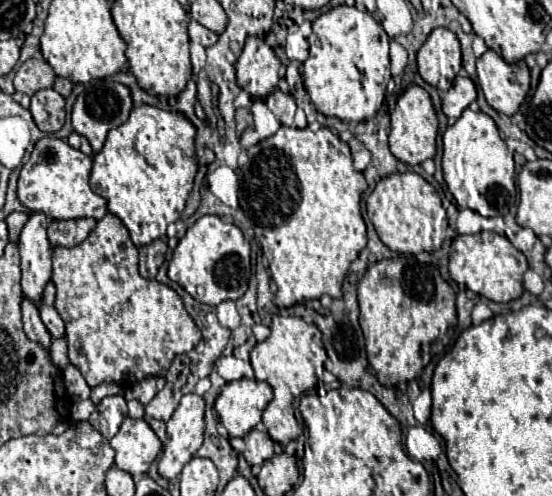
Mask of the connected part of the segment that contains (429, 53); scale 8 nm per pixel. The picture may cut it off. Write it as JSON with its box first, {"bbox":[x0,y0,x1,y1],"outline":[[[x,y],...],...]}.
{"bbox":[418,27,462,91],"outline":[[[444,27],[434,29],[418,51],[418,73],[422,79],[440,91],[448,91],[460,67],[462,53],[458,37]]]}

